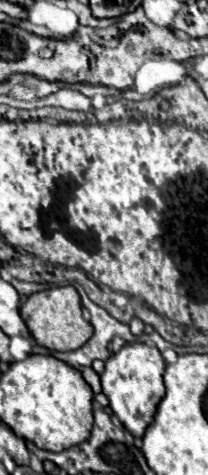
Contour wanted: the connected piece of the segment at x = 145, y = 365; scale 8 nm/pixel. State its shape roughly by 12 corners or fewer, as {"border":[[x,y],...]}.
{"border":[[126,344],[100,376],[134,438],[154,422],[166,362],[154,344]]}

